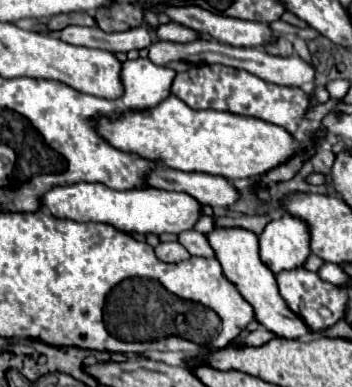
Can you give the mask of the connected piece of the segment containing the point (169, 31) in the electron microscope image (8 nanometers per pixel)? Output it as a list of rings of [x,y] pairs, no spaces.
[[[169,23],[169,25],[161,25],[157,29],[157,37],[163,39],[163,41],[175,41],[175,43],[191,43],[195,39],[199,39],[199,33],[189,29],[189,27],[183,27],[179,23]]]

